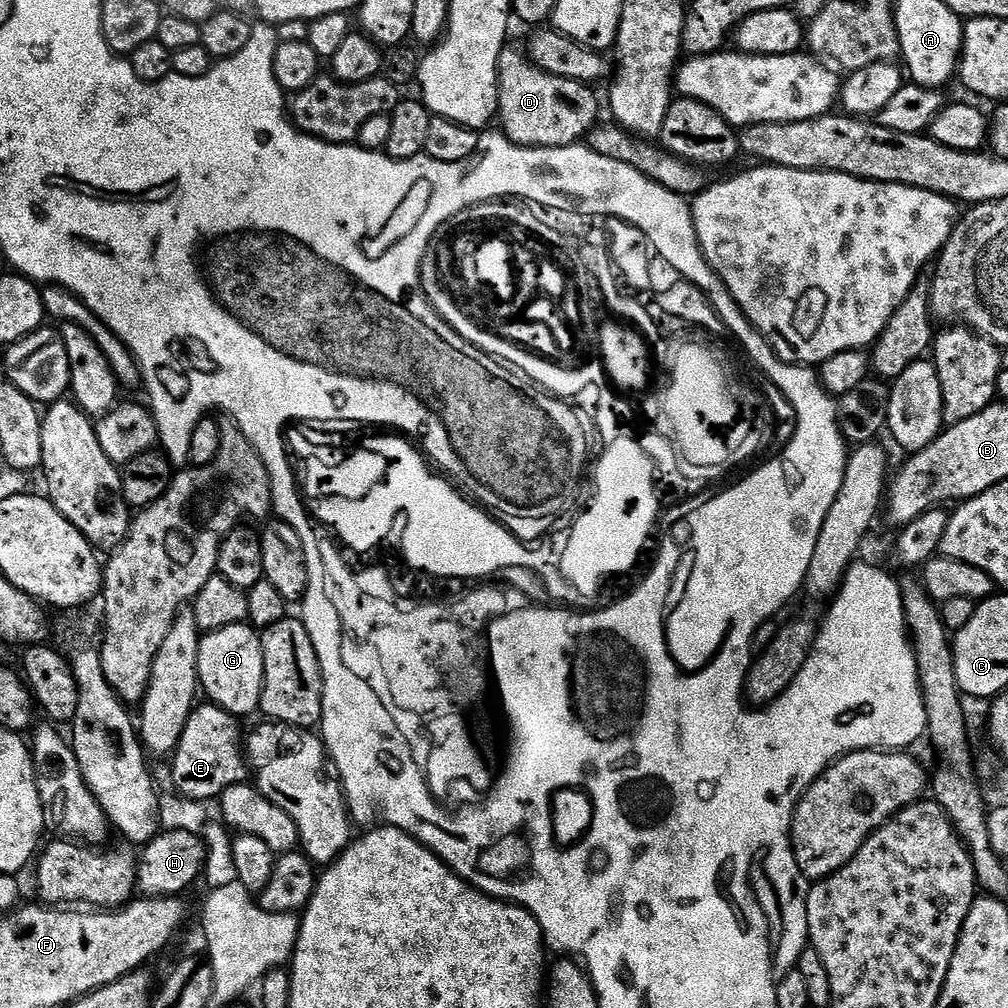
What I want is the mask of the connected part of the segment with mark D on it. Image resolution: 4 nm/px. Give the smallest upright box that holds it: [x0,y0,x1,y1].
[498,46,600,148]

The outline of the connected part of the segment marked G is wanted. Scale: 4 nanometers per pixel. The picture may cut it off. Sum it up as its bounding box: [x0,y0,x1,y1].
[197,623,264,718]

